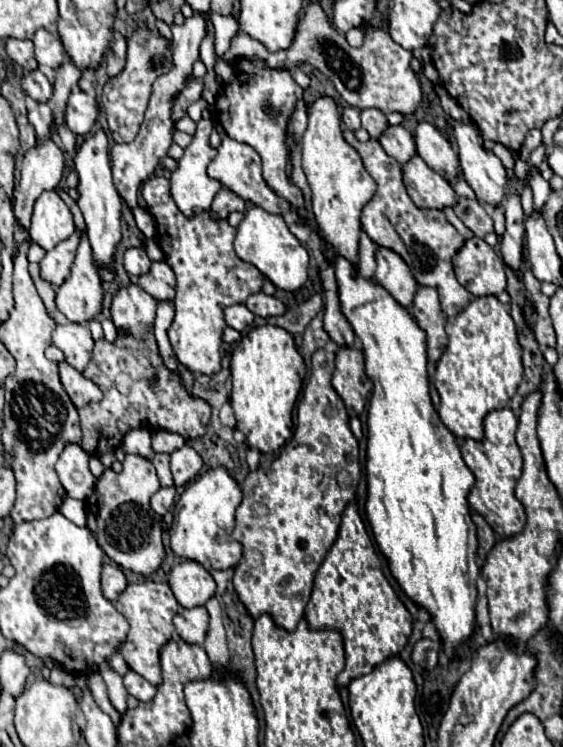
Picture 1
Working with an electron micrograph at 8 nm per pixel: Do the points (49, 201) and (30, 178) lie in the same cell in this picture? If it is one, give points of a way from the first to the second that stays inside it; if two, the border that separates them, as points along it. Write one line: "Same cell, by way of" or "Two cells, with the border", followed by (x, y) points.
Two cells, with the border (28, 230), (31, 224), (35, 201), (37, 201), (37, 199), (45, 191), (55, 190)

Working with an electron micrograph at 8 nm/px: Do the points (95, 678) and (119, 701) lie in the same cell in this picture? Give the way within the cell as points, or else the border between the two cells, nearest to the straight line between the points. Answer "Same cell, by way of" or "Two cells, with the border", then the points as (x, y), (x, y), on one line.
Two cells, with the border (99, 669), (103, 681), (107, 684), (111, 705), (122, 714)

